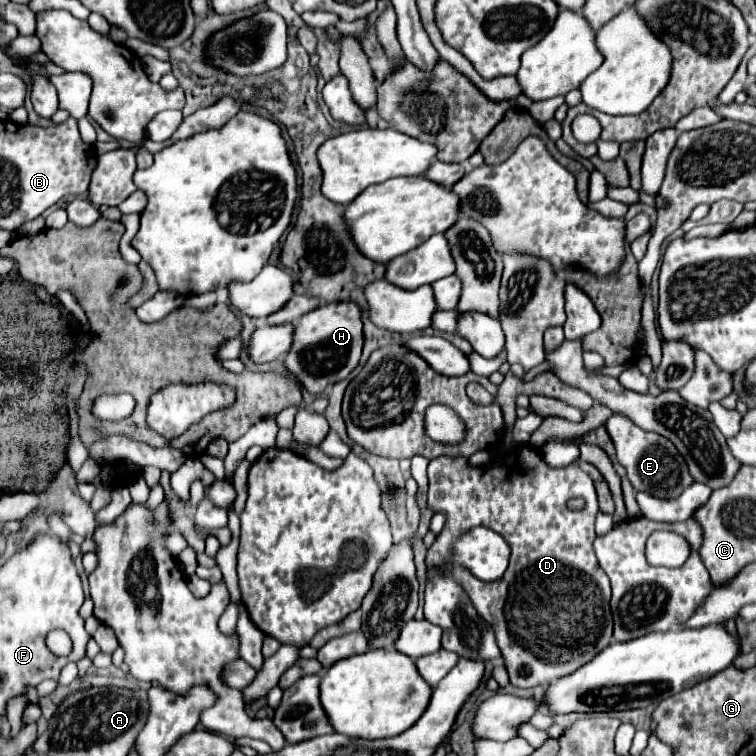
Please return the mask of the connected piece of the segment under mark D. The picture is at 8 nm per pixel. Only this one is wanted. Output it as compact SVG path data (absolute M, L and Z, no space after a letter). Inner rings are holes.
M536 452L536 460L534 462L528 462L524 468L518 468L518 470L508 470L506 472L506 466L504 462L492 462L492 464L482 464L482 466L472 466L468 462L468 458L464 456L440 456L440 458L434 458L430 460L430 466L428 466L428 508L438 514L442 512L446 516L446 524L442 528L442 532L436 536L436 542L430 546L428 554L426 554L426 572L440 572L444 576L450 576L454 582L458 582L464 592L470 596L474 608L478 610L478 614L494 628L496 632L496 642L502 650L502 658L504 658L504 666L510 674L510 682L518 682L518 686L538 686L538 684L550 684L554 682L554 678L560 678L560 676L566 676L570 672L574 672L576 668L580 668L582 664L590 662L598 652L602 652L608 644L610 644L610 638L612 638L612 618L610 618L610 580L608 576L604 574L604 570L598 566L598 560L594 556L594 550L592 550L592 540L594 540L594 518L596 518L596 512L598 512L598 500L596 500L596 490L594 490L594 482L586 476L586 472L580 470L578 462L572 462L568 466L562 466L562 468L552 468L544 462L544 458ZM570 498L582 498L586 502L586 506L582 510L572 510L568 508L568 500ZM476 526L488 526L490 530L498 532L510 546L510 564L508 564L508 570L504 572L504 576L500 580L494 580L494 582L482 582L478 580L476 576L472 576L468 572L468 568L464 566L454 566L452 562L452 556L454 556L454 544L470 530L470 528L476 528ZM510 588L512 588L512 610L510 610L510 630L508 630L508 620L506 620L506 604L510 600Z

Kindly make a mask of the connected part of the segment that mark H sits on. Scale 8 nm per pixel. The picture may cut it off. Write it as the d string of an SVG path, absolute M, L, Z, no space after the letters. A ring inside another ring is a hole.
M332 302L318 306L316 310L304 314L294 324L292 346L284 356L284 366L298 382L310 392L320 396L328 384L342 382L360 360L362 352L362 320L360 308L354 302Z

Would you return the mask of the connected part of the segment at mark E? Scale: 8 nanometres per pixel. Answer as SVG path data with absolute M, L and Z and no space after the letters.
M614 414L606 422L606 430L616 446L618 462L626 468L634 490L646 490L656 498L676 498L686 486L690 486L690 482L694 482L684 458L668 438L654 432L644 432L622 414Z

